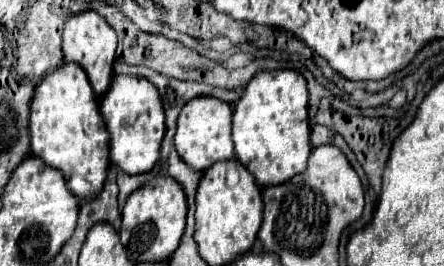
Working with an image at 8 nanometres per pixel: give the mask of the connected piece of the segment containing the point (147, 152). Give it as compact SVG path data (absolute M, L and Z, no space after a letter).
M115 76L101 104L101 116L111 134L111 162L127 174L143 174L153 170L165 136L165 112L159 90L147 78Z

